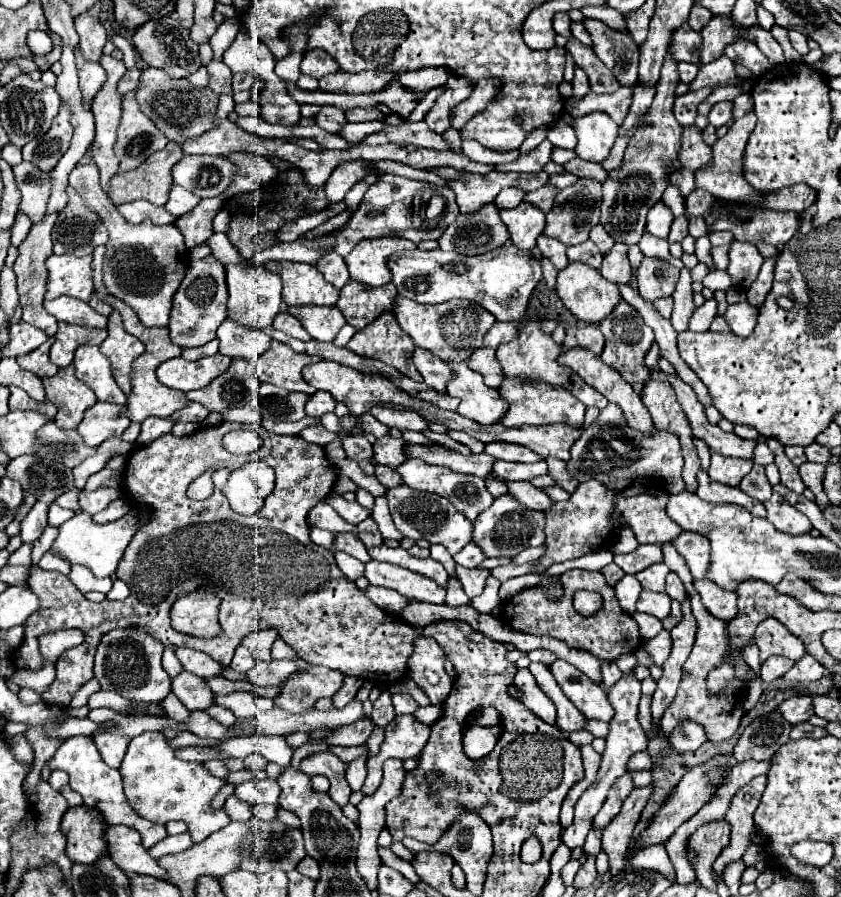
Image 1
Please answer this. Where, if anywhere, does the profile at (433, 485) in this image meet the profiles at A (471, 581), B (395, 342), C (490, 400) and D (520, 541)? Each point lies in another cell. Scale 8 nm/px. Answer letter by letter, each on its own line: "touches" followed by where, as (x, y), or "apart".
A: apart
B: apart
C: apart
D: touches (484, 510)

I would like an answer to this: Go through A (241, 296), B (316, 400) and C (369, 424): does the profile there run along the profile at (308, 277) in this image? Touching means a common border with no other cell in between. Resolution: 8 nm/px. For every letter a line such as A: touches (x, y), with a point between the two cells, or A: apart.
A: touches (282, 288)
B: apart
C: apart

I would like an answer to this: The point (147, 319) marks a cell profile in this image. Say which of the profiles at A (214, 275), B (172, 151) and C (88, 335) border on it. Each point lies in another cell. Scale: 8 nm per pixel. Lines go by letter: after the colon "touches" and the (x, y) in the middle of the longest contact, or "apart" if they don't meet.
A: touches (175, 293)
B: touches (110, 199)
C: apart

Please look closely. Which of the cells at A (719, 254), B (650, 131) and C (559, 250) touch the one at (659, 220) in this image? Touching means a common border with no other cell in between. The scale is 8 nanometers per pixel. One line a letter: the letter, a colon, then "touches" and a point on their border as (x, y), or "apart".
A: apart
B: touches (647, 213)
C: apart

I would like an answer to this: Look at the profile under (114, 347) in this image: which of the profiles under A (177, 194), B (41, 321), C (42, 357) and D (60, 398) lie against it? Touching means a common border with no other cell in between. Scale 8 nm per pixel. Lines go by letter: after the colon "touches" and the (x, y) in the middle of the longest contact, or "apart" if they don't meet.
A: apart
B: apart
C: apart
D: apart

